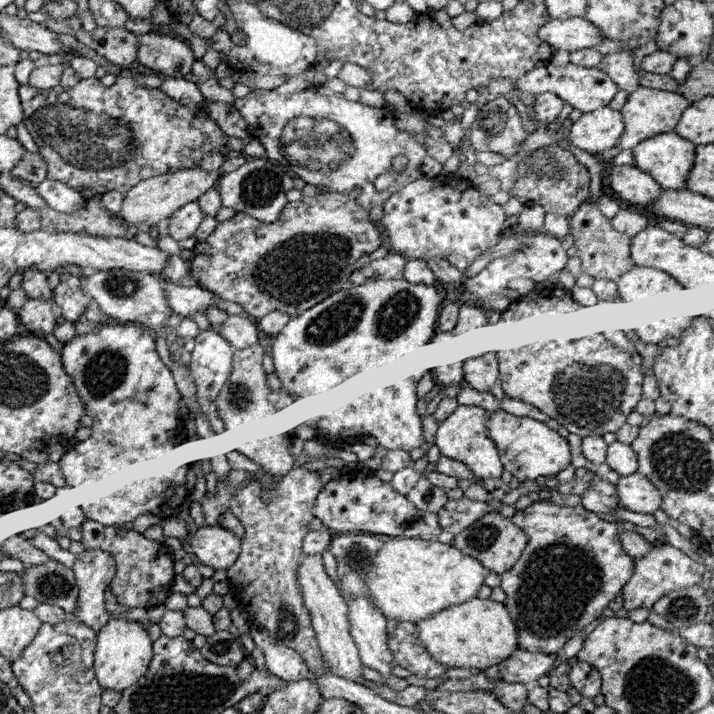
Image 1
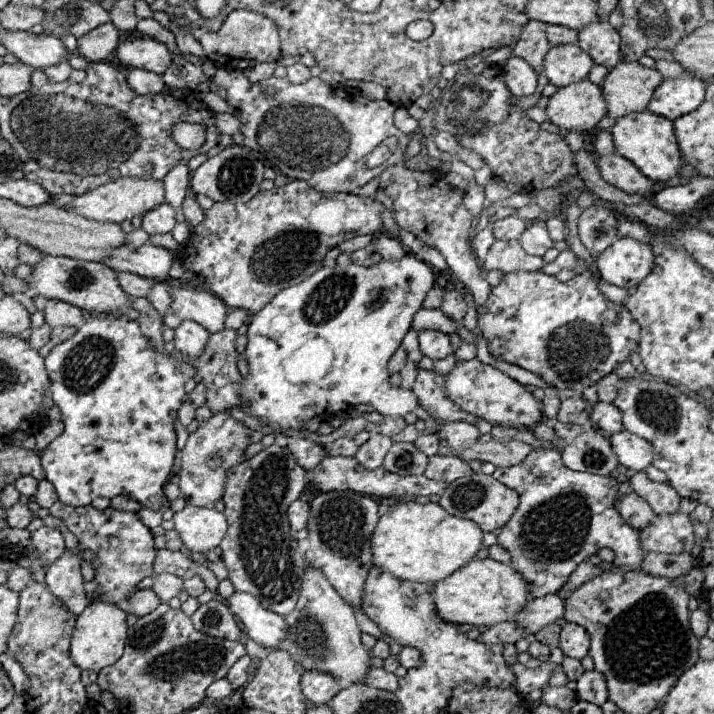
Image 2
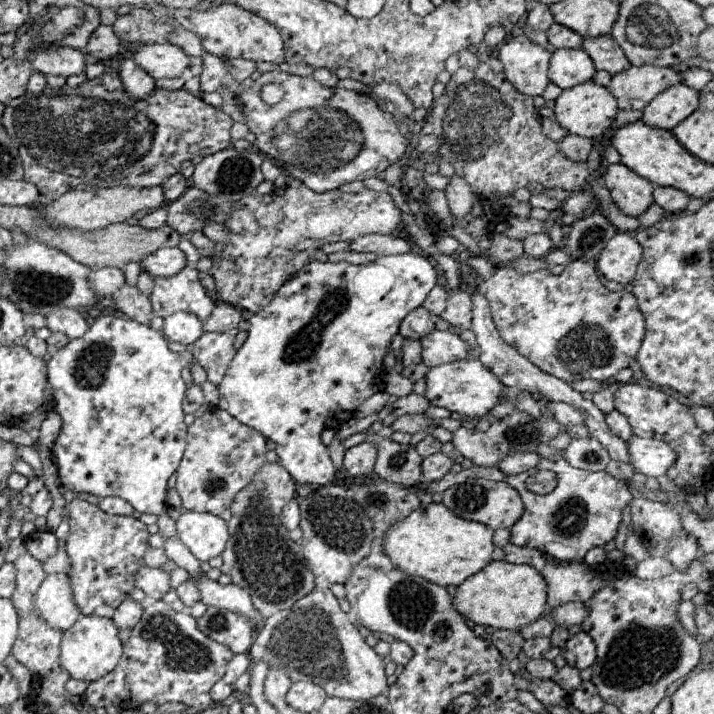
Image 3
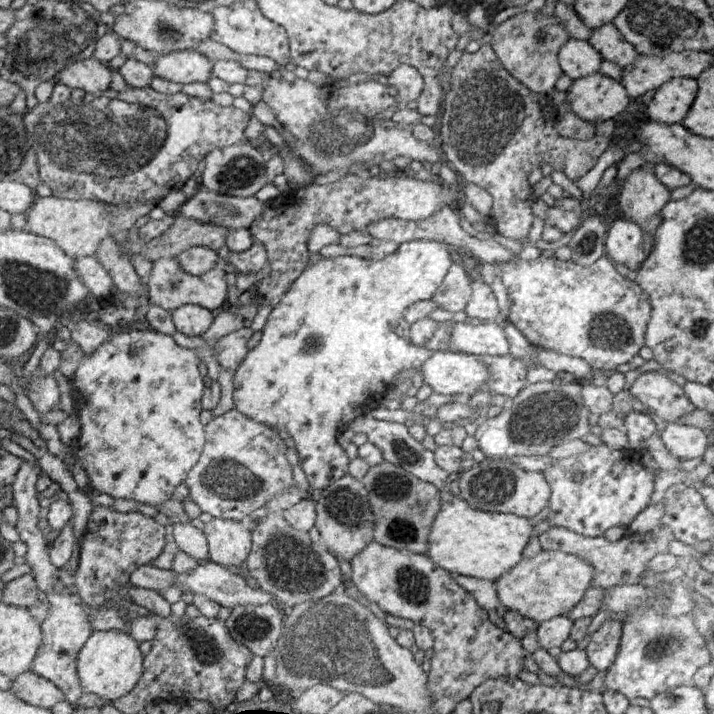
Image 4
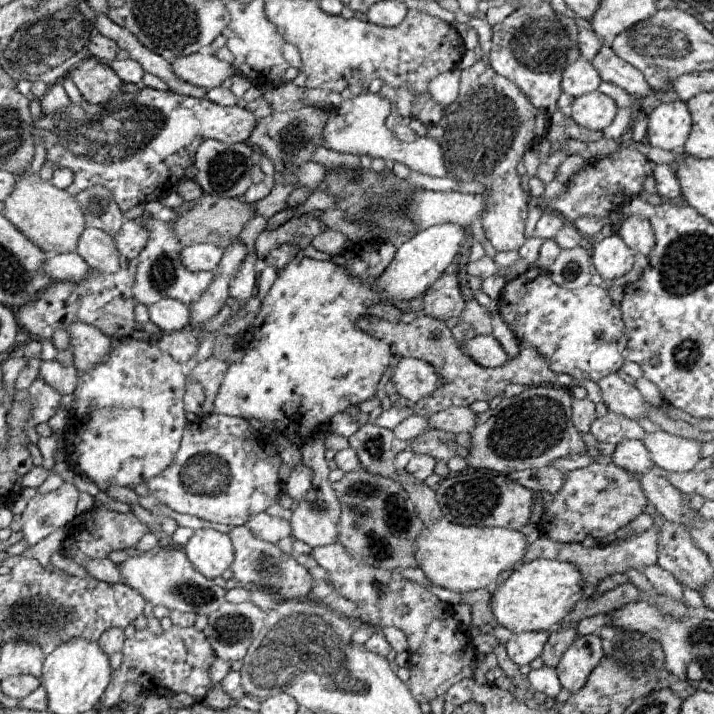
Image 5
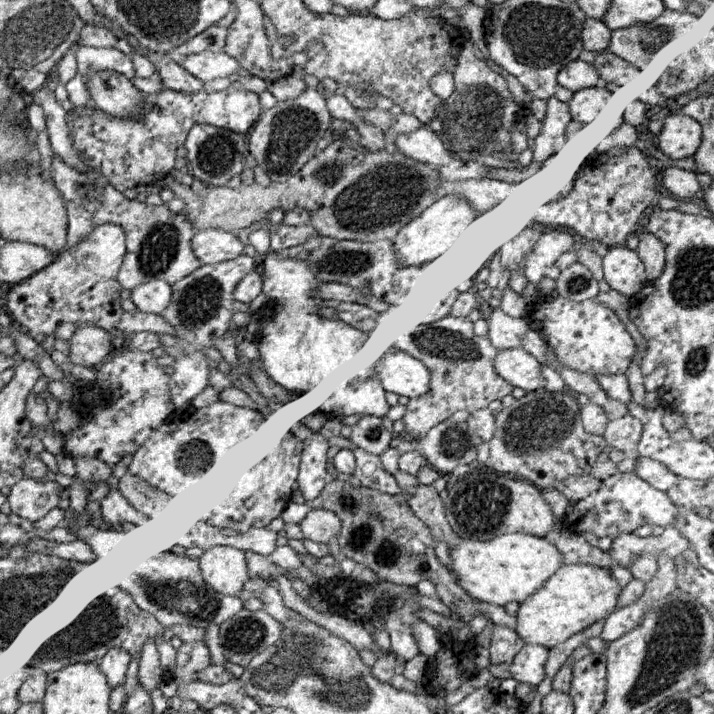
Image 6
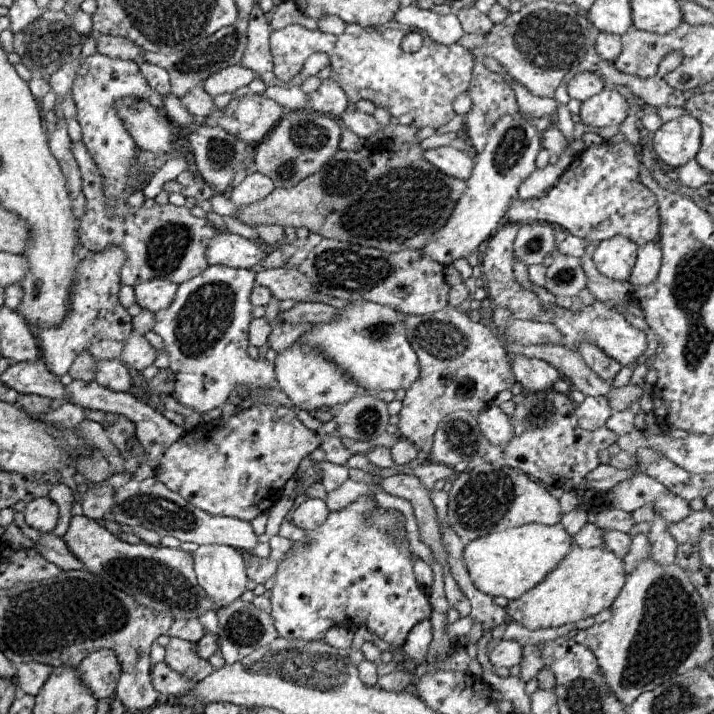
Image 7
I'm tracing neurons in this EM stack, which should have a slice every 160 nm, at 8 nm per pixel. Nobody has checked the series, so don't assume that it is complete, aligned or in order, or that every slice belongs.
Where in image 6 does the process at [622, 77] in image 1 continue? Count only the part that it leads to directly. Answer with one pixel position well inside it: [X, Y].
[612, 70]

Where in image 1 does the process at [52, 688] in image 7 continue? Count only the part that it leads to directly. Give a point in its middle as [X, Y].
[123, 652]

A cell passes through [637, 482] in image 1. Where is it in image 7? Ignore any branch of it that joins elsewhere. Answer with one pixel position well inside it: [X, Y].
[699, 454]

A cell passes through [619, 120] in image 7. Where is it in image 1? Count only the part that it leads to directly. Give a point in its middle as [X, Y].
[596, 131]

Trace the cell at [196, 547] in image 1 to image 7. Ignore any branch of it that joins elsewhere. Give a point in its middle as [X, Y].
[221, 572]

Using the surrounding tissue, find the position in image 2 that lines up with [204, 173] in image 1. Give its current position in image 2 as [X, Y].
[181, 166]

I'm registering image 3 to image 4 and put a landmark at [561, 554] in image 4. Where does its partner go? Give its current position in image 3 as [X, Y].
[538, 567]

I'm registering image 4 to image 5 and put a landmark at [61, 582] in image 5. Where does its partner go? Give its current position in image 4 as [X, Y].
[85, 587]

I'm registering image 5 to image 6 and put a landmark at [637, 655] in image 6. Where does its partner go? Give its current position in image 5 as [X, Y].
[626, 643]

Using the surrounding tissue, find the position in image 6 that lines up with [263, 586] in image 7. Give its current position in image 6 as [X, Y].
[271, 595]

